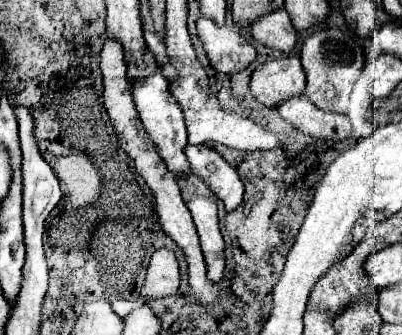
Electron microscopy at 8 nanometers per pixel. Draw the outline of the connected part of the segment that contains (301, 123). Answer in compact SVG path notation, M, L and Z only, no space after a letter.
M297 95L285 99L277 107L279 115L295 125L299 131L317 137L317 139L345 139L351 135L351 123L345 115L333 113L333 111L323 111L315 107L307 95Z

